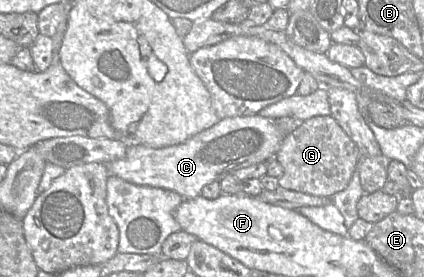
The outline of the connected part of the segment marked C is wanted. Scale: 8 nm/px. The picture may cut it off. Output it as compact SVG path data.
M261 115L222 118L217 124L203 130L188 140L171 146L154 148L147 145L128 144L126 155L108 165L110 175L115 175L132 184L172 190L183 198L201 195L203 187L213 181L220 181L226 174L253 164L275 158L285 135L279 129L276 119Z

